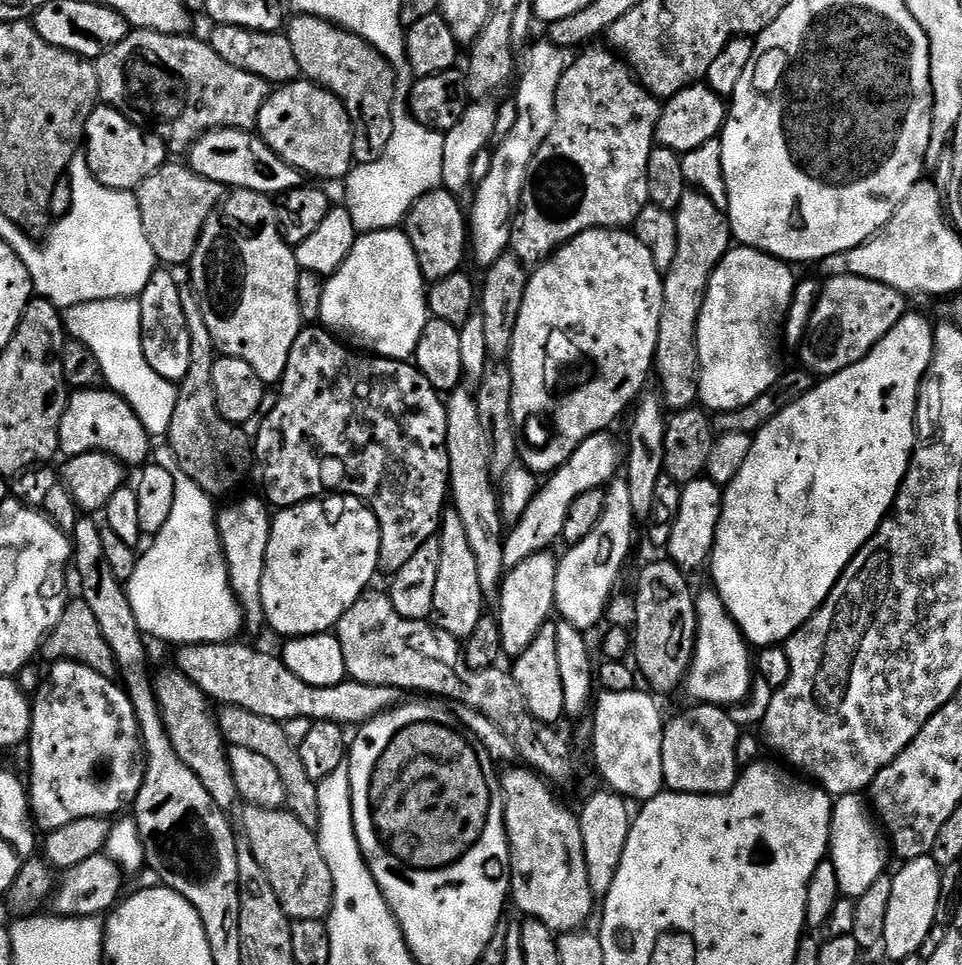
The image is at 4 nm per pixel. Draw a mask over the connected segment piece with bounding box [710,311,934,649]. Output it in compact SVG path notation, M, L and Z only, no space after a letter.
M909 311L888 331L861 360L846 366L833 376L823 377L819 382L813 383L812 389L798 402L783 408L766 426L762 426L752 436L750 454L746 454L746 462L742 462L742 470L734 474L732 481L723 489L724 501L722 514L716 531L716 541L712 547L710 569L716 592L726 602L726 610L734 618L740 628L740 633L749 645L757 649L780 646L787 642L793 634L806 624L826 602L830 590L838 582L838 578L846 570L846 566L866 546L866 542L878 530L878 526L888 517L892 510L892 503L904 481L908 464L912 461L912 451L916 449L916 403L920 393L920 384L924 381L926 370L932 361L934 350L934 324L926 317Z

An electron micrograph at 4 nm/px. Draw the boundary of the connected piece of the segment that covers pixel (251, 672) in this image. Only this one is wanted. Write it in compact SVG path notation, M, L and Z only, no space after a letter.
M225 642L222 644L185 644L177 647L175 667L202 694L206 694L209 701L223 706L242 706L242 710L250 710L254 714L262 714L262 718L279 720L281 722L290 718L310 718L313 722L325 720L334 722L341 726L359 726L368 724L376 716L381 716L383 712L390 712L401 703L402 693L398 688L390 686L366 686L366 682L358 682L354 679L343 680L338 686L306 686L298 674L293 674L283 659L279 655L271 656L268 652L259 652L256 648L251 648L248 644L236 644L240 642Z

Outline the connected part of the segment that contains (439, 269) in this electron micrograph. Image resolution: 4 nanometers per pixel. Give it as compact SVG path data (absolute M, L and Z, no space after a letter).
M443 186L433 192L422 194L418 202L408 211L402 230L410 238L410 246L414 246L414 254L418 258L418 266L422 270L425 281L435 282L442 278L450 278L450 274L461 271L465 267L466 245L470 240L470 224L466 219L466 208L460 205L461 197L455 192L448 192Z

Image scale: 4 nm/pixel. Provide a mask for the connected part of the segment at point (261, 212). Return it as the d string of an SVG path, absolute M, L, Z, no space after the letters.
M245 188L229 191L224 199L221 200L215 212L210 214L210 218L202 230L200 241L190 261L190 269L192 268L190 287L196 293L197 300L200 301L202 318L206 318L206 326L210 330L210 338L214 338L217 353L233 356L234 358L242 358L242 362L247 362L254 370L254 374L258 374L258 378L262 378L265 386L279 385L280 379L286 374L286 362L290 362L290 350L294 350L294 342L298 338L302 327L300 311L298 310L298 278L301 270L296 265L296 254L293 245L287 244L278 230L276 206L277 201L273 197L261 192L246 190Z

